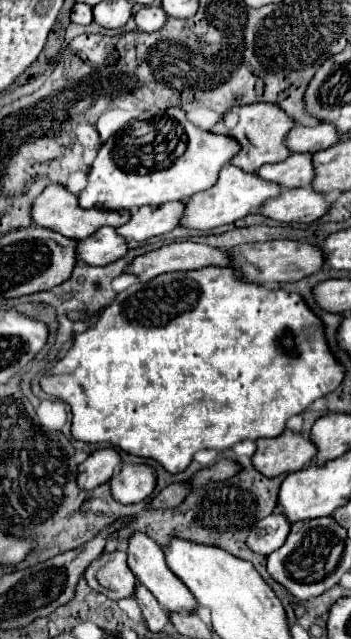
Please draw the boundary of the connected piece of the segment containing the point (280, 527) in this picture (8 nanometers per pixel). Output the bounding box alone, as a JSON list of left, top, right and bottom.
[247,512,289,556]

